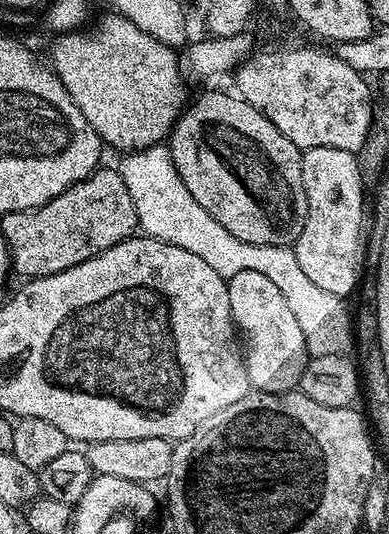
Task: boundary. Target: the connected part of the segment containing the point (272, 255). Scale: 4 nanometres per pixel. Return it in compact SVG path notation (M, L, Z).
M167 146L130 151L121 159L124 160L118 164L118 170L122 181L126 181L126 189L130 189L139 230L147 238L187 249L189 253L194 253L194 257L202 257L214 273L226 280L232 279L234 273L253 271L263 273L269 281L274 281L302 328L311 358L348 355L353 350L354 319L350 307L348 311L344 304L347 302L341 296L326 293L326 289L314 285L314 281L306 277L292 247L255 247L246 241L238 241L234 233L222 229L222 225L218 225L218 221L214 221L214 217L210 217L210 213L206 213L194 197L190 197L190 189L182 185L182 177L178 177L178 169L174 169L172 153Z

